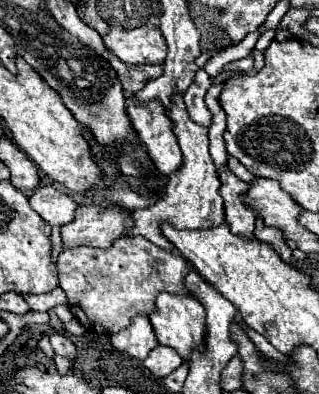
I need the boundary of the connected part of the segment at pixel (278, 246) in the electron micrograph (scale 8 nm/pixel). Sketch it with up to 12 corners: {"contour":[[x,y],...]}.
{"contour":[[263,219],[255,223],[255,237],[271,245],[285,263],[293,261],[283,233],[267,227]]}

